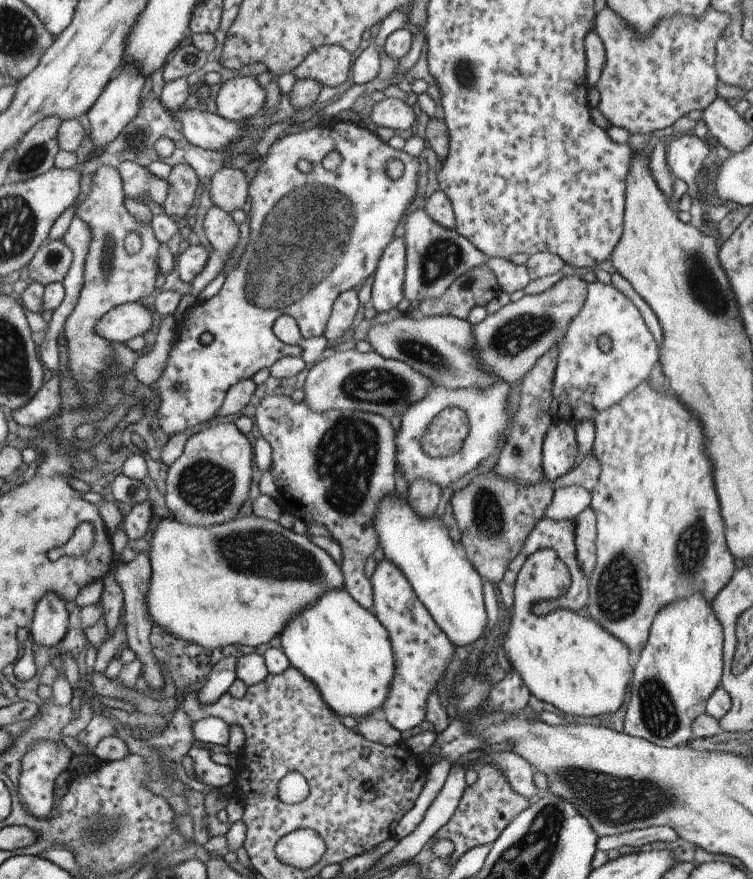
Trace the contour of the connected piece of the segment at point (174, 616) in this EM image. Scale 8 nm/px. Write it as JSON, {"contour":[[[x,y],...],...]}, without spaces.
{"contour":[[[253,513],[225,524],[199,527],[161,518],[149,543],[149,586],[145,594],[147,614],[152,624],[161,626],[183,642],[201,648],[226,645],[255,647],[265,644],[287,626],[287,622],[321,594],[333,588],[344,589],[337,562],[304,535],[282,528],[277,522],[259,518]]]}

